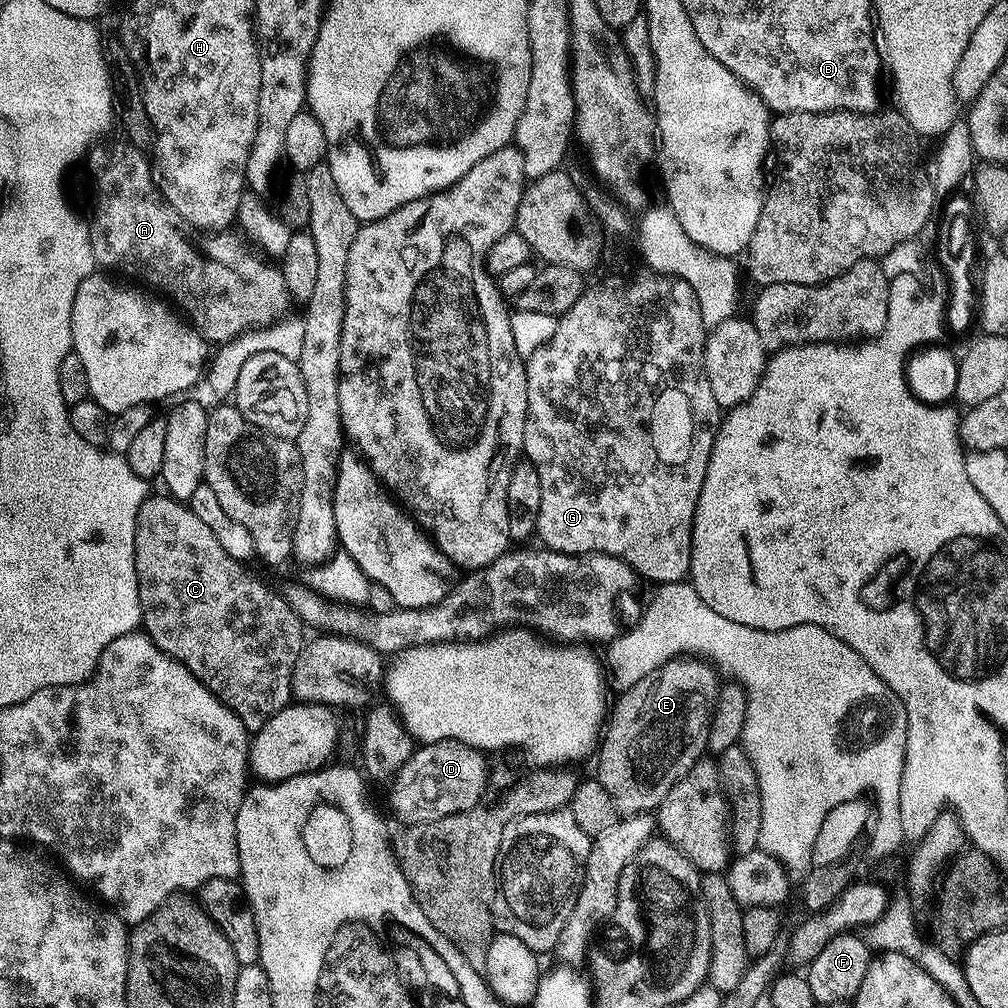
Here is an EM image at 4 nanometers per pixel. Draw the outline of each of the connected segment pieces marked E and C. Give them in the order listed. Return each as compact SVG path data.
M690 658L667 660L642 682L623 689L611 705L595 757L594 776L614 798L621 817L659 808L666 794L705 755L710 719L708 683L712 680L707 670Z
M149 495L144 503L139 506L138 516L135 520L134 570L138 574L138 582L140 583L140 611L142 613L143 631L147 632L153 642L168 656L172 656L189 668L230 711L236 714L236 717L244 723L249 733L254 734L275 712L281 712L282 709L288 707L293 699L292 671L294 670L294 662L306 643L306 637L304 637L306 625L281 593L279 596L278 593L271 592L262 581L252 577L244 569L247 567L241 561L224 555L222 546L218 546L218 538L214 537L214 534L210 531L210 526L207 526L193 514L187 505L181 504L171 495L163 495Z

